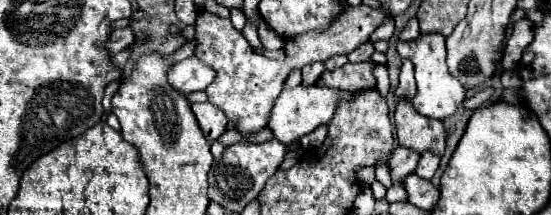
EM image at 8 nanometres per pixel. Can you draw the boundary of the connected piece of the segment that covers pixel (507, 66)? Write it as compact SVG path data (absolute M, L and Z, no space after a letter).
M524 18L524 20L518 20L518 22L512 26L510 38L508 38L506 48L504 48L504 56L502 56L502 60L500 60L504 70L514 70L514 68L518 66L524 48L532 42L533 25L533 22Z

